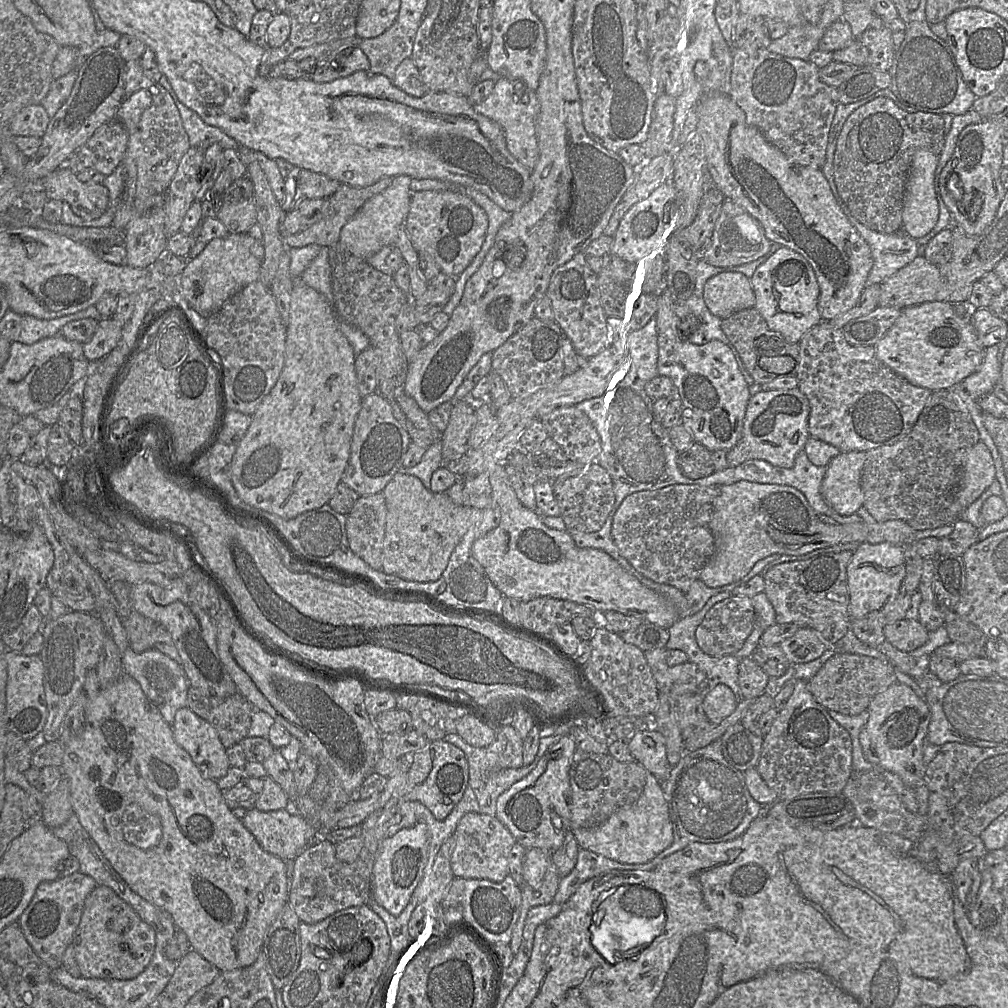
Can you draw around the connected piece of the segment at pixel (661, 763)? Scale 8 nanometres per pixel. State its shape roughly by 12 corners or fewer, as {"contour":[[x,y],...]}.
{"contour":[[638,730],[627,741],[636,762],[665,781],[673,766],[663,735]]}

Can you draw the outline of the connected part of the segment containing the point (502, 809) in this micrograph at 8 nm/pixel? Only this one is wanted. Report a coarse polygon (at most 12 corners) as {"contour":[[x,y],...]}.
{"contour":[[565,735],[498,797],[495,817],[526,849],[571,830]]}

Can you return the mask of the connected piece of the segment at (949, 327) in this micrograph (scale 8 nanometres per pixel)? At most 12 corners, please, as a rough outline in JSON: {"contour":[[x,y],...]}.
{"contour":[[953,304],[901,310],[875,344],[911,384],[951,388],[984,357]]}

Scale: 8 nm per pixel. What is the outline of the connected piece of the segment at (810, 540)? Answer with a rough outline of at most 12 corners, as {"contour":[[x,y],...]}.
{"contour":[[796,488],[717,489],[711,588],[773,554],[913,542],[902,520],[824,524]]}

